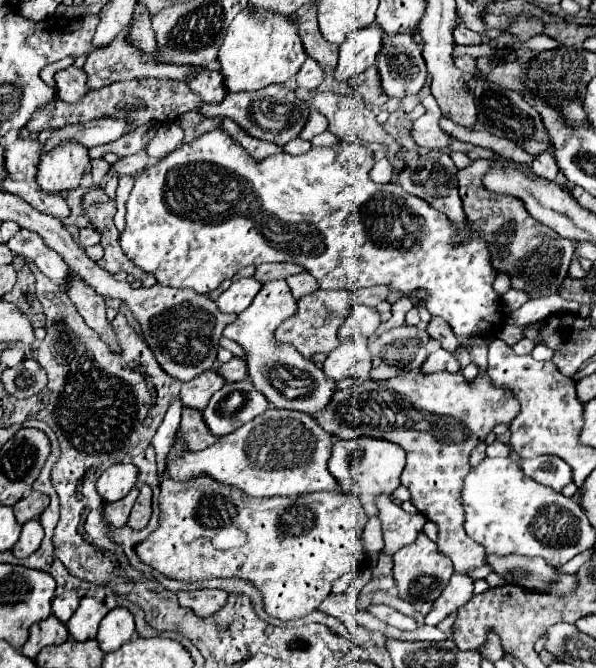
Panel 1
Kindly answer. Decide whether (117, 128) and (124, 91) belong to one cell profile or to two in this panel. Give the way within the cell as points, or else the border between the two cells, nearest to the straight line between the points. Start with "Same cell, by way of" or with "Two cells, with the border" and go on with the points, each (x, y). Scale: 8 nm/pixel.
Two cells, with the border (57, 129), (76, 123), (88, 123), (89, 120), (102, 119), (103, 116), (110, 117), (110, 119), (129, 119), (130, 123), (132, 123), (132, 129)

